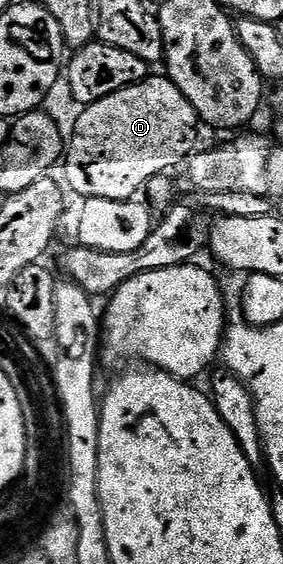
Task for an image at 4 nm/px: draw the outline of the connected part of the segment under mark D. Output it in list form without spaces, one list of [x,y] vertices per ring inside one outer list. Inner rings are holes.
[[[156,75],[149,76],[147,81],[126,87],[122,91],[118,91],[114,95],[110,95],[106,99],[102,99],[98,103],[87,106],[83,110],[84,113],[76,121],[76,130],[73,131],[72,137],[70,133],[70,140],[66,145],[66,162],[68,161],[68,185],[67,188],[80,196],[80,199],[87,199],[90,197],[97,197],[98,199],[114,199],[115,201],[131,201],[145,188],[148,180],[154,179],[160,174],[167,174],[172,171],[176,164],[183,162],[185,158],[193,152],[192,144],[196,141],[196,125],[198,126],[198,118],[194,107],[187,101],[186,95],[182,93],[172,80],[167,76]]]

